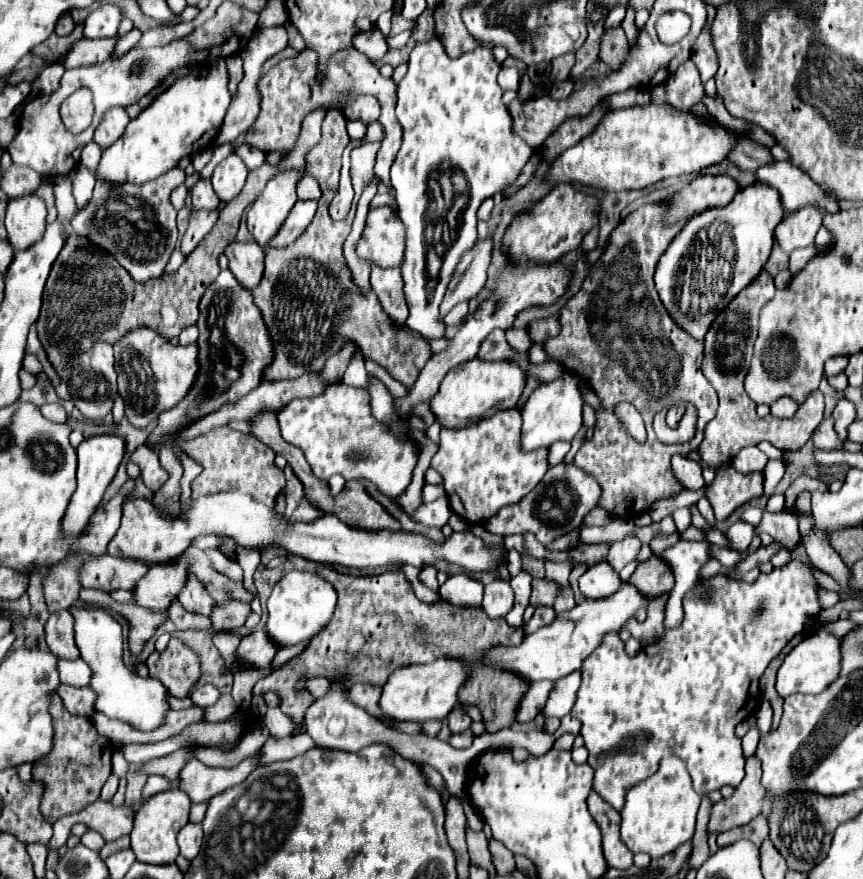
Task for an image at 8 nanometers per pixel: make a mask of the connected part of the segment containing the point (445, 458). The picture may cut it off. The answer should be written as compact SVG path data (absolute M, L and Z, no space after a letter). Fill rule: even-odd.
M514 407L464 429L442 429L440 447L430 467L442 475L452 511L470 525L484 523L496 515L500 507L518 503L548 471L546 449L530 453L520 449L520 425L520 411Z

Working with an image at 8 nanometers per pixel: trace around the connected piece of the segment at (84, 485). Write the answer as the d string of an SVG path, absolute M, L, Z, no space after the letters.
M114 435L90 437L90 439L84 439L76 451L78 451L78 475L76 475L78 487L76 487L70 503L68 503L68 509L66 509L66 515L62 521L60 533L64 533L64 537L78 537L82 533L82 529L88 525L90 517L94 515L96 507L100 505L102 495L104 495L106 487L110 485L110 481L112 481L112 477L114 477L114 473L122 461L124 441L120 437L114 437Z

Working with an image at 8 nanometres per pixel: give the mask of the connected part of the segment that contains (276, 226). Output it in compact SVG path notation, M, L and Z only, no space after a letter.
M298 169L276 173L252 203L248 211L248 229L260 247L266 247L270 239L280 231L290 209L298 201L296 197L298 177L300 177Z

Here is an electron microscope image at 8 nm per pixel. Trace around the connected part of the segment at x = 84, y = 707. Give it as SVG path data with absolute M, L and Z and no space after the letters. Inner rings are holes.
M60 683L58 695L64 699L64 707L76 717L92 717L94 711L94 691L90 687L70 687Z

